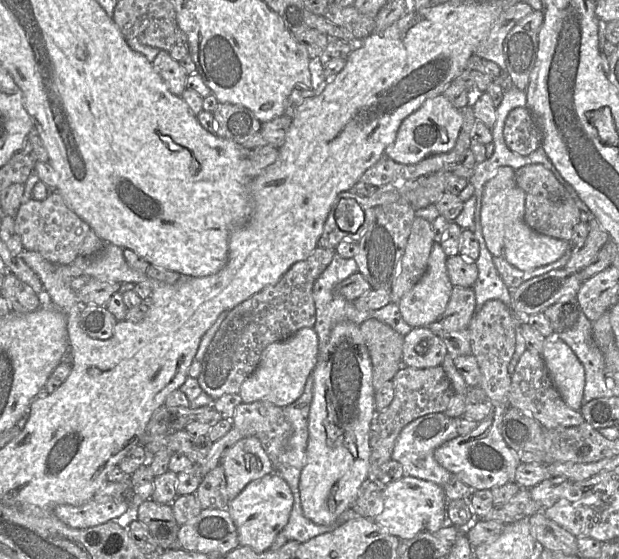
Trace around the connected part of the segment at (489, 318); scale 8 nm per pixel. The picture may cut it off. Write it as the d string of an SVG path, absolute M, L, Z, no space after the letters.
M488 300L480 311L476 312L467 328L470 334L471 353L475 356L481 371L480 388L491 399L492 403L503 403L508 406L508 393L511 375L508 365L515 351L516 330L526 317L519 316L500 300Z

